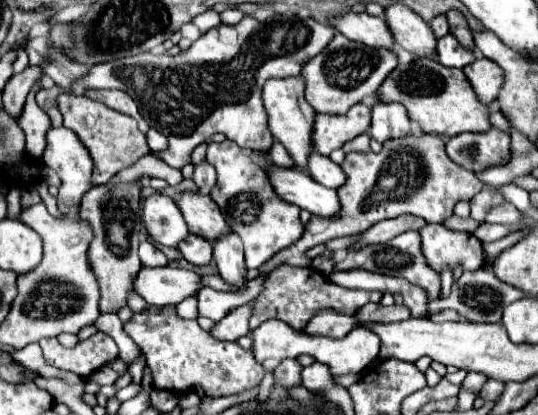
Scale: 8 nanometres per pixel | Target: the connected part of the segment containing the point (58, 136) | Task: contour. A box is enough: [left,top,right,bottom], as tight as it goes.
[42,127,94,217]

